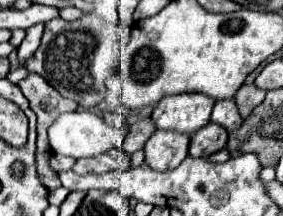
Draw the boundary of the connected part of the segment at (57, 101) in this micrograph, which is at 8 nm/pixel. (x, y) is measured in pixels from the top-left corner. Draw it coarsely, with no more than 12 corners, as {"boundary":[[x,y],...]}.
{"boundary":[[29,73],[19,89],[37,115],[37,173],[47,189],[59,187],[49,169],[47,129],[59,113],[75,111],[41,75]]}

